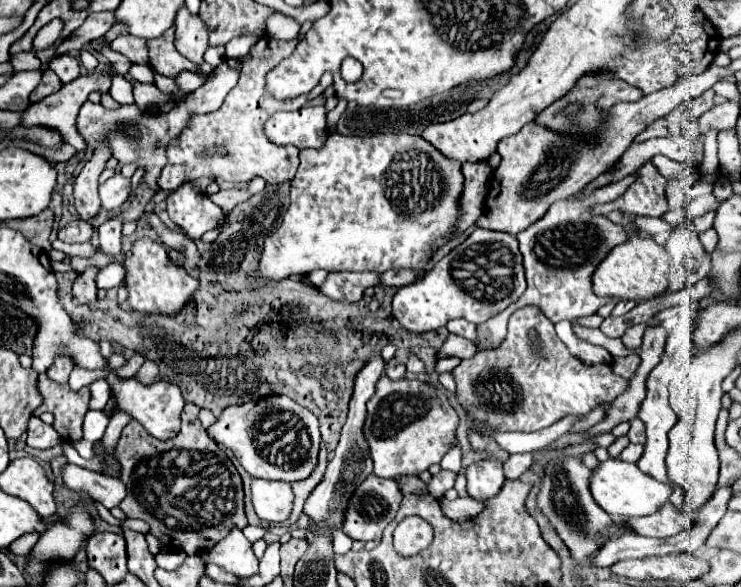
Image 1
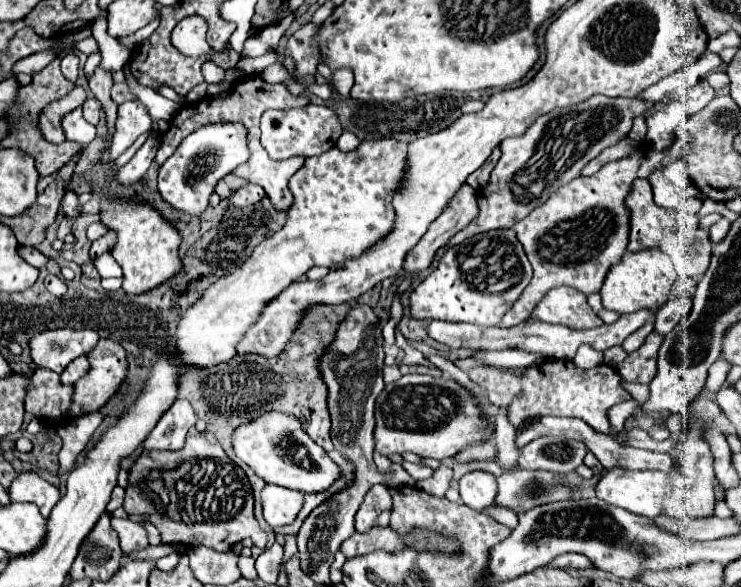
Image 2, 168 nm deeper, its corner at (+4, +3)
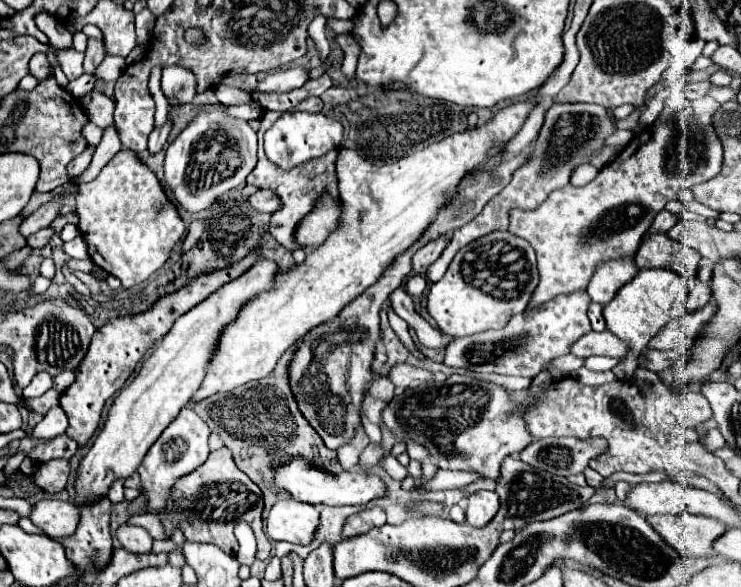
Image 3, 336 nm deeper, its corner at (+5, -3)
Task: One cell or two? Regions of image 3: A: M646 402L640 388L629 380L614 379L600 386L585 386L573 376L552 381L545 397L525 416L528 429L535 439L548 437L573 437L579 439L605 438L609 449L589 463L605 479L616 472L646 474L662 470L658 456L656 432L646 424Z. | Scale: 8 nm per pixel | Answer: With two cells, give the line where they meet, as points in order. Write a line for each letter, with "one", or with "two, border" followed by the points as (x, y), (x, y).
A: one

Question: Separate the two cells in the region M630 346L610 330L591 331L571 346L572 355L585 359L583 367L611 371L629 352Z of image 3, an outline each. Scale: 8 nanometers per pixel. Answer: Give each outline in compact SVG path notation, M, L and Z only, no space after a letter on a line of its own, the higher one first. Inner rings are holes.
M610 330L591 331L571 346L572 355L584 359L588 357L614 357L623 359L630 346Z
M588 357L588 359L585 359L583 367L595 371L611 371L620 361L620 358L614 357Z

